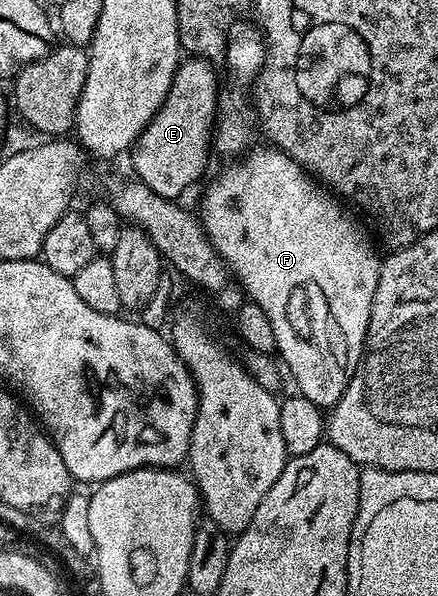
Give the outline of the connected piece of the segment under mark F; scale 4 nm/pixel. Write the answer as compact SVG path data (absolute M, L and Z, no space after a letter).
M274 145L266 146L259 147L256 151L254 149L248 150L238 161L232 162L235 163L232 167L225 168L208 185L207 192L203 195L201 224L203 232L209 237L217 254L227 262L227 269L231 272L234 282L243 286L243 291L247 294L244 296L250 302L261 305L261 309L265 309L265 314L269 317L273 328L275 351L289 372L290 378L291 375L295 378L295 383L299 386L296 387L298 394L304 395L309 401L313 401L313 405L317 405L321 409L330 409L339 400L341 393L345 393L353 373L359 367L359 359L363 356L363 343L367 340L373 297L377 293L381 255L375 252L375 243L367 236L366 229L346 211L348 208L328 188L320 185L312 176L308 175L303 168L297 165L297 161L293 161L293 157L289 157Z

